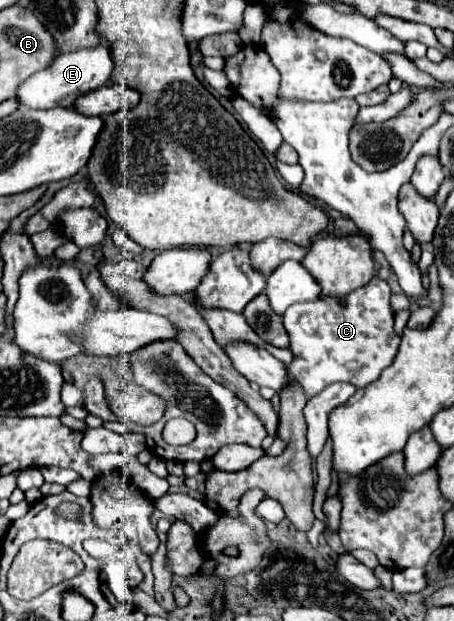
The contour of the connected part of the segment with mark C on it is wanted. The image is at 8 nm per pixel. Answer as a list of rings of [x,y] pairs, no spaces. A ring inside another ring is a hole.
[[[373,277],[365,287],[347,295],[343,303],[333,297],[323,297],[295,303],[285,311],[283,325],[289,333],[289,349],[293,353],[289,373],[301,383],[307,397],[315,397],[337,381],[365,387],[395,359],[401,337],[393,329],[395,313],[389,295],[389,285],[383,279]]]

